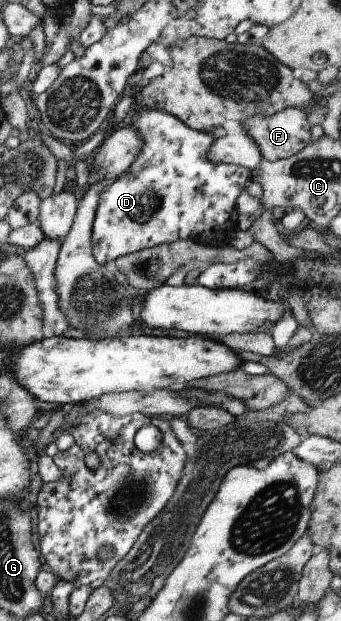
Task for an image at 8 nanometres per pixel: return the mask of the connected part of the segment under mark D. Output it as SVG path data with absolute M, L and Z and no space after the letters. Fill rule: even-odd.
M137 102L130 116L137 115L139 118L134 123L130 121L130 124L142 134L144 147L133 164L100 194L92 226L92 253L95 260L99 264L114 262L117 257L179 239L193 239L207 245L227 240L229 244L237 232L235 224L239 213L235 202L249 185L254 172L233 163L215 164L207 160L206 152L215 140L212 134L187 126L171 113L145 109Z

